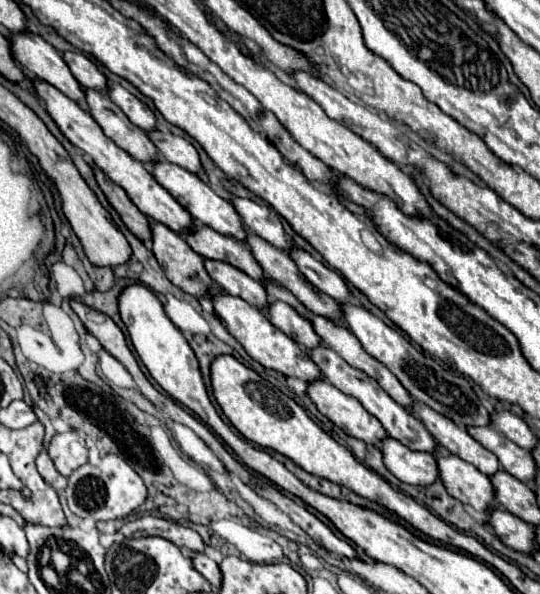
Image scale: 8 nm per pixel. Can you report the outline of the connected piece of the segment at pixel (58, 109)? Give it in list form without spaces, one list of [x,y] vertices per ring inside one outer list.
[[[33,81],[33,89],[35,89],[37,97],[45,103],[49,115],[53,117],[53,121],[57,123],[57,127],[63,131],[63,135],[65,135],[75,147],[79,147],[81,151],[85,151],[85,153],[95,161],[95,165],[97,165],[115,185],[123,187],[123,189],[127,191],[129,199],[137,205],[137,209],[139,209],[143,215],[147,215],[147,217],[149,217],[151,221],[155,221],[155,223],[167,225],[171,231],[175,231],[175,233],[179,233],[179,235],[191,233],[191,229],[193,229],[193,217],[191,217],[191,213],[189,213],[185,207],[181,207],[181,205],[175,201],[175,197],[155,181],[155,177],[143,167],[141,161],[133,159],[127,151],[119,149],[119,147],[103,133],[103,129],[99,129],[99,123],[91,117],[89,111],[81,109],[81,107],[79,107],[75,101],[71,101],[67,95],[63,95],[63,93],[57,91],[53,85],[47,85],[47,83],[43,83],[43,81]]]

